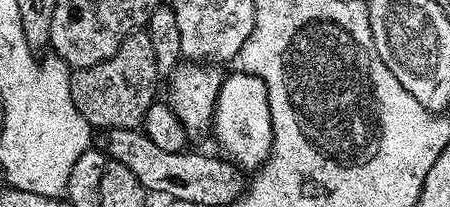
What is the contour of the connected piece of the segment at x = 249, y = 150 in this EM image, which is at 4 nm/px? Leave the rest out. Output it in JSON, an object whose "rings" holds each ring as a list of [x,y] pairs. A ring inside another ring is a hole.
{"rings":[[[238,69],[232,71],[232,75],[228,74],[223,84],[219,86],[213,136],[215,135],[220,149],[224,151],[220,152],[230,162],[244,172],[251,173],[263,166],[273,145],[273,121],[269,113],[269,93],[261,77],[253,77]]]}

